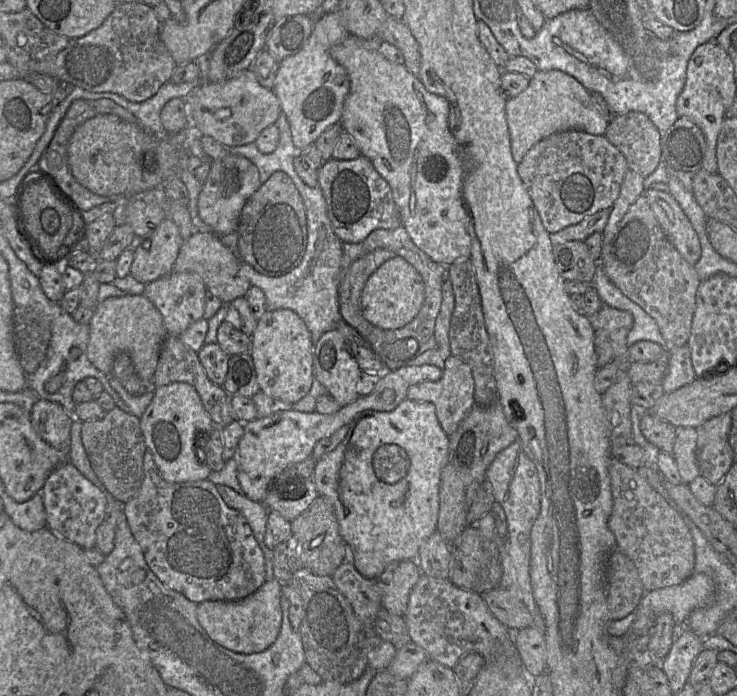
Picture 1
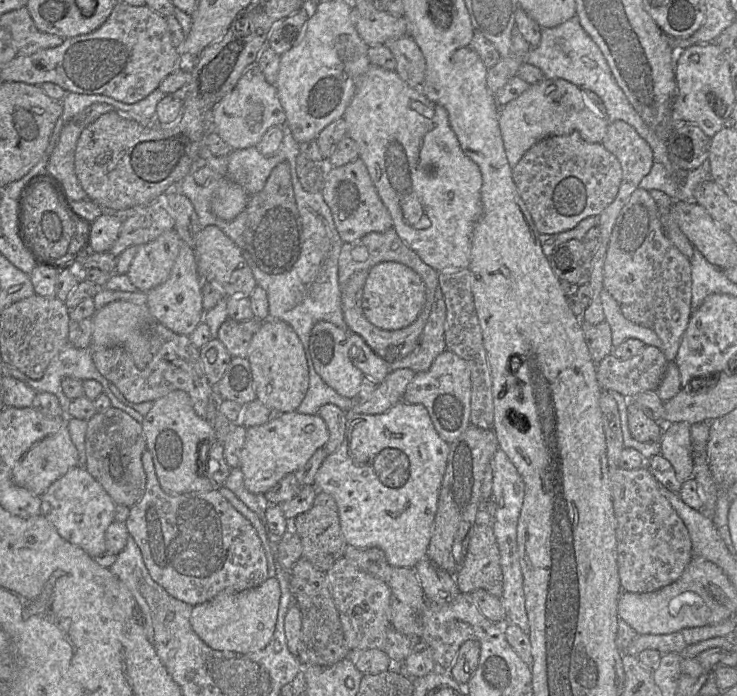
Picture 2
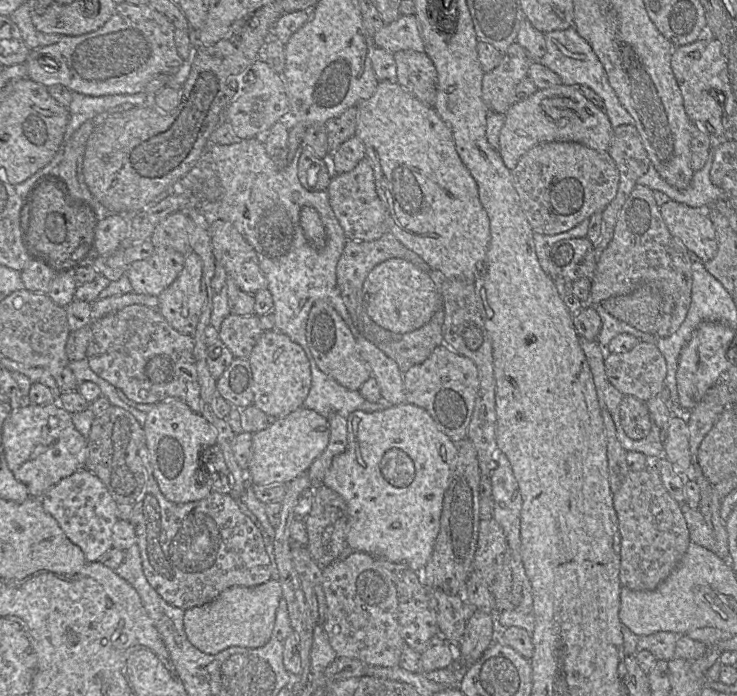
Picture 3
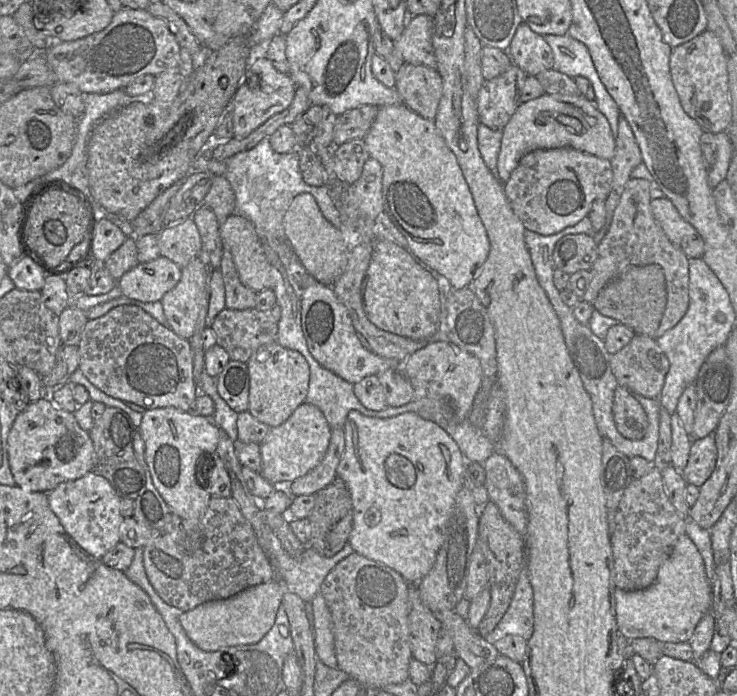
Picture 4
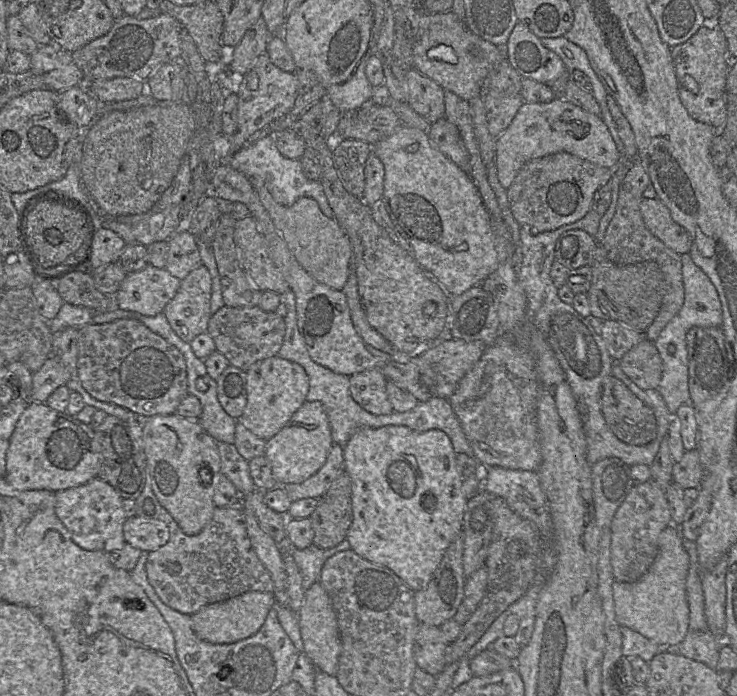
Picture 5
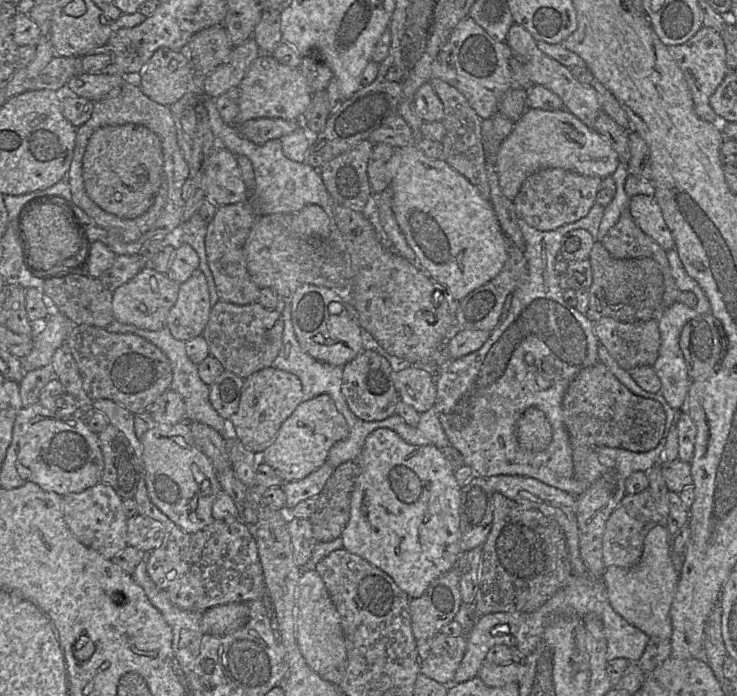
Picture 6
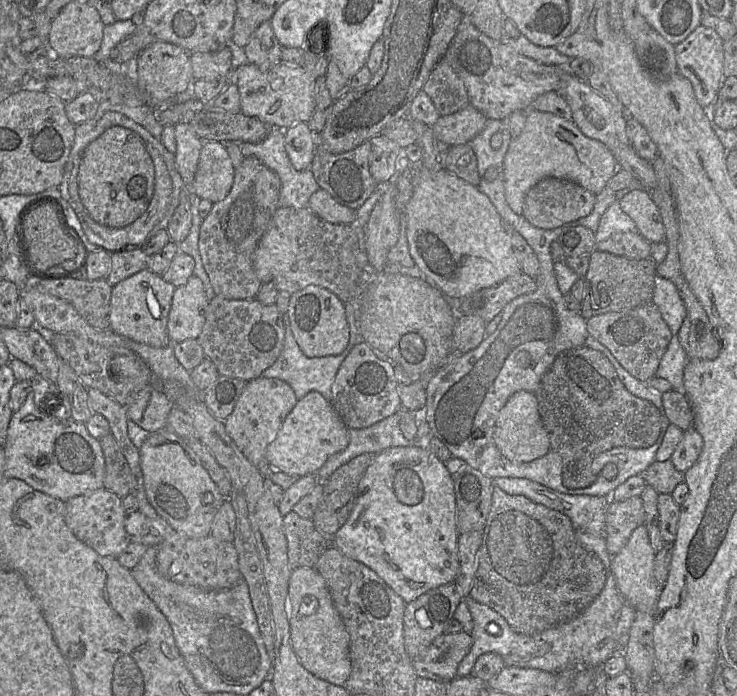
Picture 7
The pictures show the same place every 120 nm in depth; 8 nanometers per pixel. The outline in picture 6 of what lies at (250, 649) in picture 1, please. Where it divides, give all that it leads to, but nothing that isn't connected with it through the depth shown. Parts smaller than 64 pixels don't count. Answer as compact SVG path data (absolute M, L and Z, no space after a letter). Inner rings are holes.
M233 602L213 606L202 612L201 628L213 635L227 634L244 626L249 612L248 603Z

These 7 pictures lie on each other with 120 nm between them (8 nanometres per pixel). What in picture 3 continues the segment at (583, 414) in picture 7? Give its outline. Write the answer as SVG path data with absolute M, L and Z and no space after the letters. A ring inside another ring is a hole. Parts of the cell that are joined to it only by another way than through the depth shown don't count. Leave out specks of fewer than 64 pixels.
M624 396L620 404L620 419L629 438L641 440L649 435L652 419L645 402L633 396Z

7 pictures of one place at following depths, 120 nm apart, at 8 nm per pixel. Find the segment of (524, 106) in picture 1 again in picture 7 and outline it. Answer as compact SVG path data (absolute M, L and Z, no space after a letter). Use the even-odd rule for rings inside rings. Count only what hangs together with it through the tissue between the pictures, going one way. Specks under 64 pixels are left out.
M530 109L521 134L511 139L504 157L505 200L515 214L522 215L527 192L546 177L571 181L597 195L615 174L615 163L613 153L600 141L586 137L572 120Z

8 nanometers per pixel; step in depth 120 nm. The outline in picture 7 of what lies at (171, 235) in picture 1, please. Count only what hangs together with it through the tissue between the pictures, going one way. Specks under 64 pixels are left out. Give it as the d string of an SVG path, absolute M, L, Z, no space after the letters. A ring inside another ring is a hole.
M143 269L112 287L110 329L133 341L156 348L174 343L168 334L168 315L176 287L149 269Z

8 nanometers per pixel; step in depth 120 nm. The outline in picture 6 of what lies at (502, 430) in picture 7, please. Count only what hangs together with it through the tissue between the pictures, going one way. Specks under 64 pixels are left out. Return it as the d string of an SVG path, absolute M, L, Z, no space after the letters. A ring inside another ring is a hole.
M535 407L526 409L516 423L519 445L528 451L539 452L552 441L552 427L545 414Z

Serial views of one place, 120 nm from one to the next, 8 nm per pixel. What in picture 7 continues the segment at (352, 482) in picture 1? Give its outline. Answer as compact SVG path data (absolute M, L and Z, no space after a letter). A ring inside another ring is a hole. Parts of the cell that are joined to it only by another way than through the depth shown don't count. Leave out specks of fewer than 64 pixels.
M406 446L385 449L374 456L358 485L354 508L345 524L334 535L334 546L345 556L365 564L372 569L404 602L410 603L428 590L454 582L459 573L458 536L456 524L456 499L452 475L445 463L427 447Z

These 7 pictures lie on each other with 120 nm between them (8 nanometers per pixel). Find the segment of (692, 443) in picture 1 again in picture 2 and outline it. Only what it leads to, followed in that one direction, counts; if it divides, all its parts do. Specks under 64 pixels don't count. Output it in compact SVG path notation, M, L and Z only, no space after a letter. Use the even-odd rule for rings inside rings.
M685 422L665 424L660 438L660 454L672 465L682 483L692 477L693 457L690 425Z

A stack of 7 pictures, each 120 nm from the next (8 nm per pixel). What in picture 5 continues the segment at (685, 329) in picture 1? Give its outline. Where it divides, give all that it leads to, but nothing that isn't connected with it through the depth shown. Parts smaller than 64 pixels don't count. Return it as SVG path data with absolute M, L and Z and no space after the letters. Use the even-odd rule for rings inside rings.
M635 158L619 187L615 213L601 241L609 261L616 265L632 265L644 261L653 261L660 267L665 279L665 294L660 310L645 332L645 337L654 342L669 321L677 315L684 304L685 291L682 276L681 255L667 247L645 226L640 213L640 201L643 191L650 185L650 178L642 163Z

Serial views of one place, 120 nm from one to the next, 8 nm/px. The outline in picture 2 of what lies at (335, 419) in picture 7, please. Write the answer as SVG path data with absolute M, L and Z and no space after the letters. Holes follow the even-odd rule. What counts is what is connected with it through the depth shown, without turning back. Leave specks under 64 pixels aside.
M298 411L281 413L263 425L248 427L240 451L240 469L246 489L262 498L286 475L301 469L328 439L327 425L318 414L302 414Z

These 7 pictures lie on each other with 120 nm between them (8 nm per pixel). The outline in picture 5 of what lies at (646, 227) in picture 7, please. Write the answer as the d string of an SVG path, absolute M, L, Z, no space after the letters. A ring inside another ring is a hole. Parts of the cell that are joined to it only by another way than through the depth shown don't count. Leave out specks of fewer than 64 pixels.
M643 197L639 207L645 226L655 237L680 255L689 253L692 245L689 233L671 218L661 200Z

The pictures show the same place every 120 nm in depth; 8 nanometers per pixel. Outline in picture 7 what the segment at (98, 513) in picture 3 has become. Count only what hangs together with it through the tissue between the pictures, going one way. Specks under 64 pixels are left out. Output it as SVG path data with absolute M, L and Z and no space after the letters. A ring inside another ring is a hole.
M100 488L79 495L65 502L66 524L71 532L83 543L94 549L99 555L118 557L131 542L125 529L126 513L122 498L115 493Z

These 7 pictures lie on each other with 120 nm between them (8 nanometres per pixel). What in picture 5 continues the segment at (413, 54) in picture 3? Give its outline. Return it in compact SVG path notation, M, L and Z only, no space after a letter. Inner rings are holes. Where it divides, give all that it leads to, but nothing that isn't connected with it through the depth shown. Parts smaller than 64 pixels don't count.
M415 67L405 73L407 103L429 123L445 117L445 90Z

